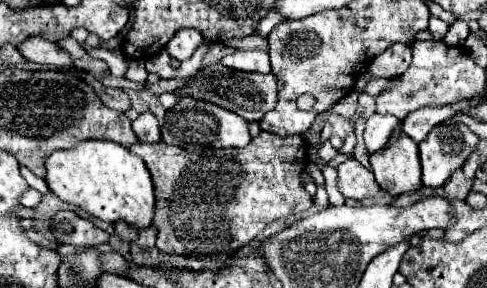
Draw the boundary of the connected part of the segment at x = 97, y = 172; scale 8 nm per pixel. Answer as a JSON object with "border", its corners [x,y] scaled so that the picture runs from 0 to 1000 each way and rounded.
{"border":[[[166,486],[142,521],[113,521],[92,549],[92,590],[92,632],[121,694],[162,715],[195,757],[216,771],[257,757],[285,792],[306,785],[314,764],[318,681],[302,576],[240,493]]]}

